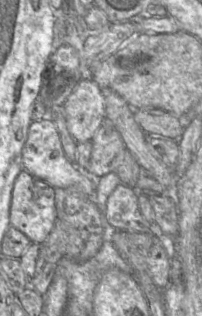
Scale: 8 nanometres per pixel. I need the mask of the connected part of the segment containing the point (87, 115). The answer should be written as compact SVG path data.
M81 78L62 105L69 134L77 143L91 142L105 115L102 90L91 78Z

